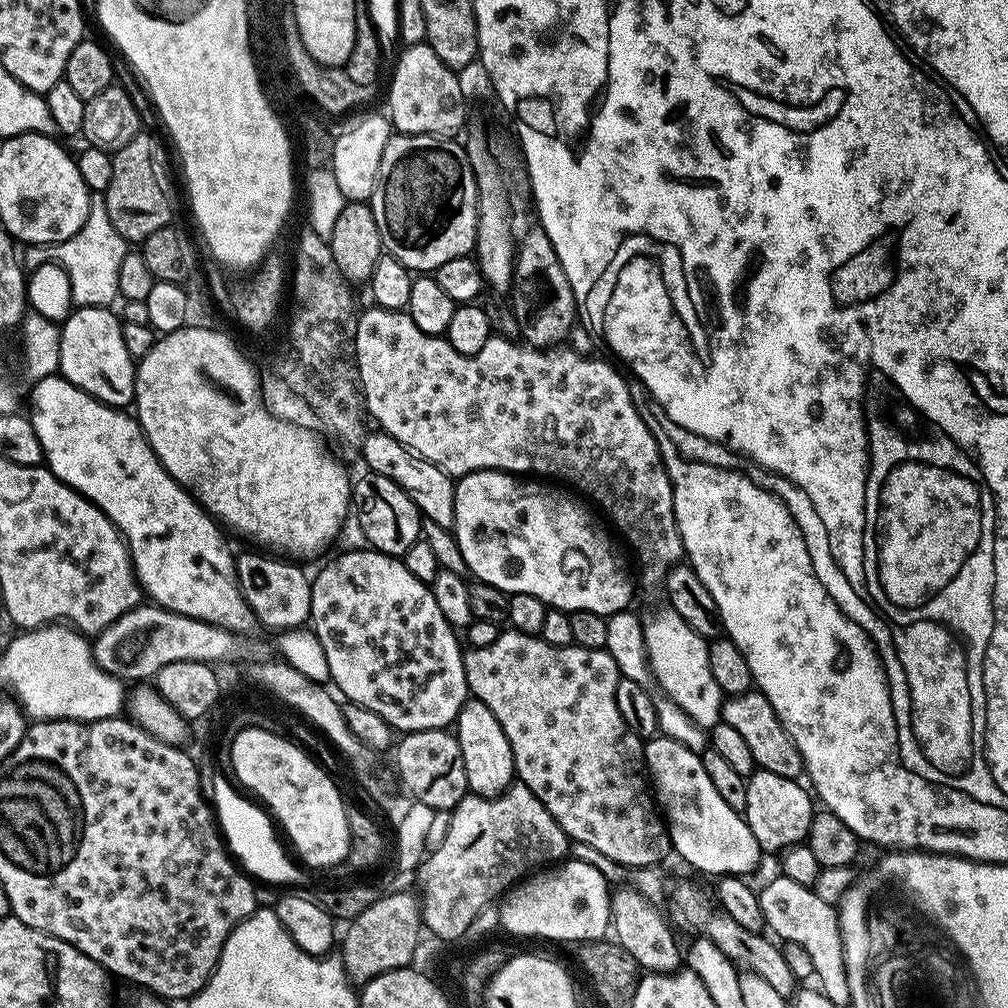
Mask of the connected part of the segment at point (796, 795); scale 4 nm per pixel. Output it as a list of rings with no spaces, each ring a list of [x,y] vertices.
[[[763,770],[753,772],[746,781],[748,788],[742,815],[749,824],[751,833],[757,838],[758,846],[765,853],[780,854],[796,845],[803,845],[808,839],[810,822],[814,815],[813,797],[809,789],[805,785],[804,789],[799,779],[782,778]]]

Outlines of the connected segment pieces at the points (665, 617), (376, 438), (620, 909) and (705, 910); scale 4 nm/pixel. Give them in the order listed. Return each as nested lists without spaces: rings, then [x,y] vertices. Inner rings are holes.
[[[661,606],[652,617],[644,620],[644,649],[648,655],[648,665],[652,671],[652,679],[659,691],[669,696],[696,725],[710,730],[721,723],[720,705],[726,697],[714,682],[714,674],[710,674],[710,658],[708,657],[709,641],[699,636],[673,608]]]
[[[372,430],[367,433],[362,451],[363,458],[368,463],[366,465],[367,471],[382,474],[398,486],[402,486],[402,490],[406,490],[406,494],[415,502],[416,509],[420,511],[424,520],[433,520],[438,526],[447,529],[451,529],[455,525],[455,483],[453,477],[447,476],[438,466],[434,466],[434,462],[417,456],[409,448],[402,446],[394,438],[390,438],[390,434],[379,430]]]
[[[635,886],[620,888],[611,893],[612,916],[610,932],[615,943],[634,958],[645,973],[675,972],[682,964],[682,948],[676,945],[673,925],[659,912],[653,901],[647,900]]]
[[[676,884],[673,888],[671,885],[670,895],[666,900],[667,904],[669,908],[667,911],[670,913],[673,925],[693,928],[696,934],[699,934],[703,939],[714,942],[714,946],[718,946],[718,950],[722,950],[724,957],[731,960],[737,969],[753,972],[763,981],[770,982],[770,985],[778,990],[778,994],[782,997],[788,998],[793,995],[794,981],[790,974],[790,966],[786,966],[783,951],[779,947],[775,948],[765,937],[767,935],[751,933],[745,927],[738,926],[734,919],[716,907],[712,900],[708,901],[707,896],[698,885]],[[670,911],[672,911],[672,916]]]

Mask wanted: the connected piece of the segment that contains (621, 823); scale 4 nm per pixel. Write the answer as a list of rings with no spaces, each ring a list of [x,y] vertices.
[[[504,630],[501,631],[500,637],[490,642],[490,646],[469,647],[464,652],[464,669],[469,693],[484,703],[490,710],[490,714],[494,714],[494,718],[498,718],[498,726],[502,726],[502,734],[506,734],[506,742],[510,742],[512,761],[516,767],[519,783],[526,785],[534,794],[534,798],[538,798],[538,802],[546,806],[546,810],[552,815],[554,822],[558,822],[558,826],[567,834],[569,841],[590,846],[598,850],[598,854],[606,854],[606,858],[610,858],[616,865],[624,867],[625,864],[629,870],[663,865],[663,860],[673,851],[671,838],[668,836],[668,825],[665,817],[658,811],[657,801],[646,779],[644,744],[641,737],[635,736],[630,726],[622,722],[622,714],[618,714],[616,691],[622,677],[614,658],[610,658],[610,654],[605,649],[579,648],[573,643],[566,646],[550,646],[550,642],[541,640],[539,636]]]

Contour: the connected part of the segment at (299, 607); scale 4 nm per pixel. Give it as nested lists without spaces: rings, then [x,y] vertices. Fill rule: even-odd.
[[[244,552],[236,556],[236,577],[244,601],[256,616],[257,625],[264,627],[265,624],[268,628],[276,628],[275,630],[296,630],[307,625],[312,593],[309,573],[304,573],[299,563],[256,552]]]

